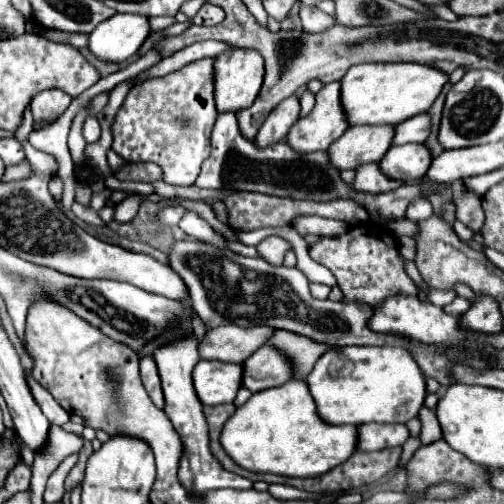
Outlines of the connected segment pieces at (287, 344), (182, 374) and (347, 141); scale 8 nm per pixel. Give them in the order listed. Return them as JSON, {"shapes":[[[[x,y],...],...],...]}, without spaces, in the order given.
{"shapes":[[[[276,331],[268,343],[278,347],[282,353],[286,353],[292,359],[298,379],[304,379],[312,371],[314,363],[320,359],[320,355],[328,351],[328,345],[310,341],[306,337],[294,335],[290,331]]],[[[186,337],[184,341],[172,343],[168,347],[162,347],[154,353],[154,361],[158,365],[158,373],[162,379],[164,399],[166,399],[166,415],[172,421],[174,429],[180,433],[184,441],[184,455],[180,461],[180,481],[192,491],[192,493],[204,493],[208,489],[252,489],[252,481],[244,479],[236,473],[226,471],[216,457],[212,457],[212,451],[208,449],[208,425],[202,413],[202,403],[196,397],[194,385],[192,385],[192,369],[198,363],[198,351],[196,351],[196,337]]],[[[352,125],[334,145],[328,149],[330,163],[344,171],[356,169],[358,165],[380,161],[392,147],[394,127],[392,125]]]]}

